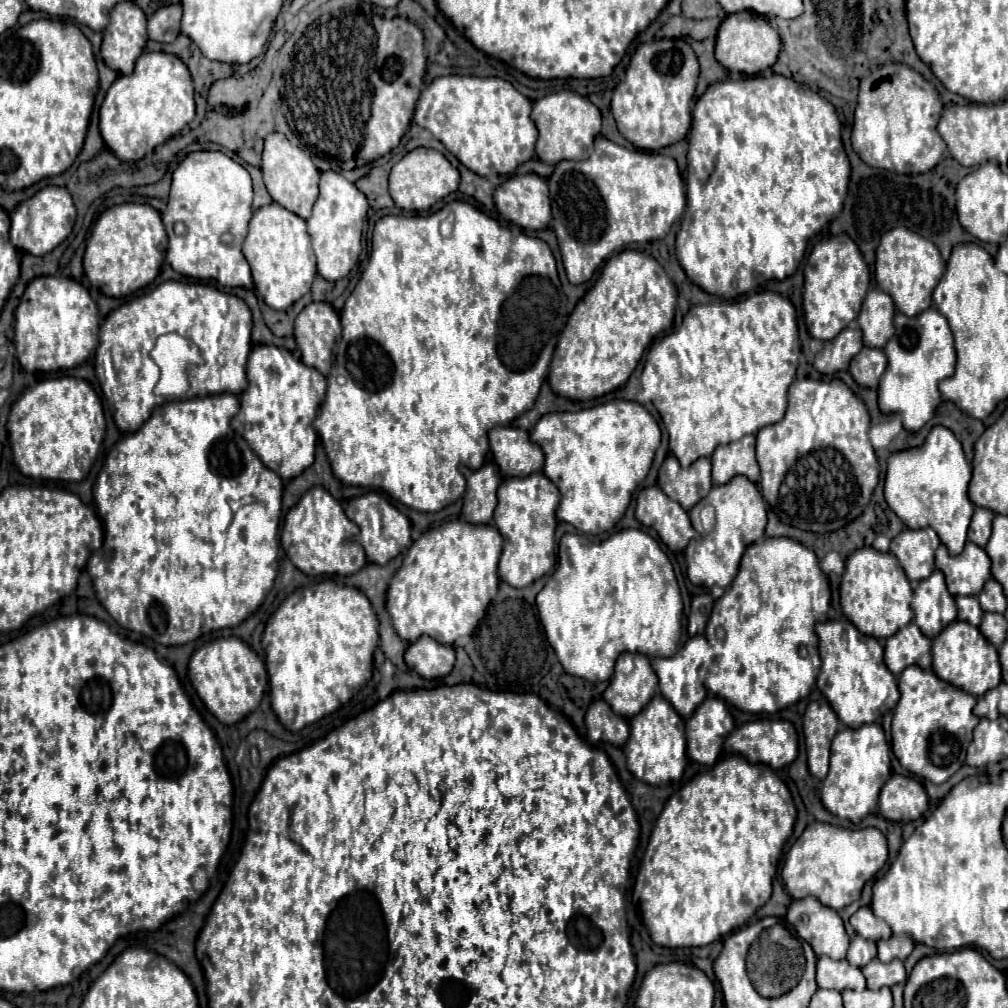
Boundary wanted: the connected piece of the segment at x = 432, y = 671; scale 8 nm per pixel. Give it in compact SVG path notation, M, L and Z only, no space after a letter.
M420 637L420 641L412 643L404 659L406 659L406 665L418 675L422 675L424 679L446 677L456 663L454 647L440 645L432 637Z

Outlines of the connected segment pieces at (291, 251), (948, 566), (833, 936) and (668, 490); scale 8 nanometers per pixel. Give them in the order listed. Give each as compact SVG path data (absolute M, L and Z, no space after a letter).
M278 203L254 211L248 235L242 243L242 253L252 269L254 291L268 307L276 311L288 309L310 291L316 277L316 259L312 259L312 239L306 231L306 221Z
M966 543L960 555L948 555L946 547L940 545L936 549L936 567L944 573L948 591L958 595L972 595L976 597L984 583L990 579L990 561L984 549Z
M806 897L790 903L786 921L806 943L812 945L816 957L826 955L836 961L846 959L850 937L834 909L820 905L814 897Z
M668 455L658 471L658 485L668 497L678 501L686 511L690 511L712 489L710 473L712 465L706 457L692 463L688 469L682 469L676 457Z

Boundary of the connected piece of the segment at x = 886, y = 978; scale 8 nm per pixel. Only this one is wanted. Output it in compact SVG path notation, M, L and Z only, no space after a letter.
M872 959L866 967L862 967L862 973L866 977L866 987L872 991L880 991L882 987L892 987L906 981L906 971L902 961L890 961L888 965Z

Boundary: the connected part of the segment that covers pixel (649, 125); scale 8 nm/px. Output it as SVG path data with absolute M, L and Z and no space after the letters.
M684 39L642 43L630 59L624 79L612 93L612 115L618 131L638 149L656 151L682 141L692 123L692 99L698 59Z

